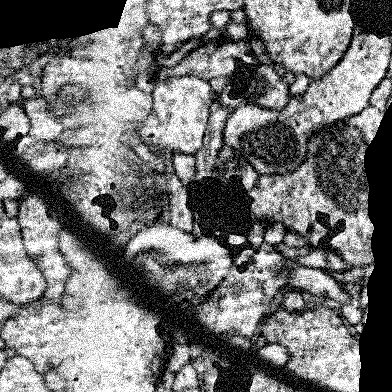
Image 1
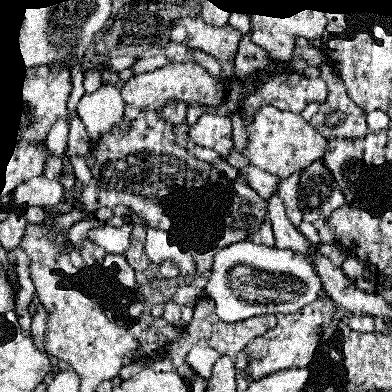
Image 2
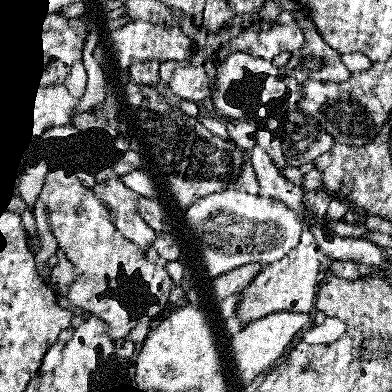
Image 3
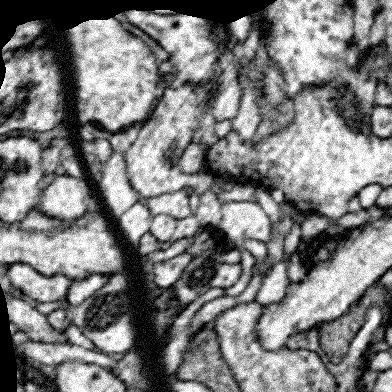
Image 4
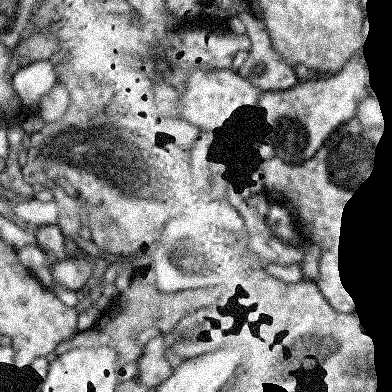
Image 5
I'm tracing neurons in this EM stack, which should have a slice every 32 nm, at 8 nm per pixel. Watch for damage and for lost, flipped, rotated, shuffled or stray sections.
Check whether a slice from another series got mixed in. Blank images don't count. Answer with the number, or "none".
4

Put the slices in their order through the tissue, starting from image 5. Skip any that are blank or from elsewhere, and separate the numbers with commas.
5, 2, 3, 1

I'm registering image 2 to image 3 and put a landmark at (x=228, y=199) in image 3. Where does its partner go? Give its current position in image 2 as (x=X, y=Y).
(x=246, y=248)

